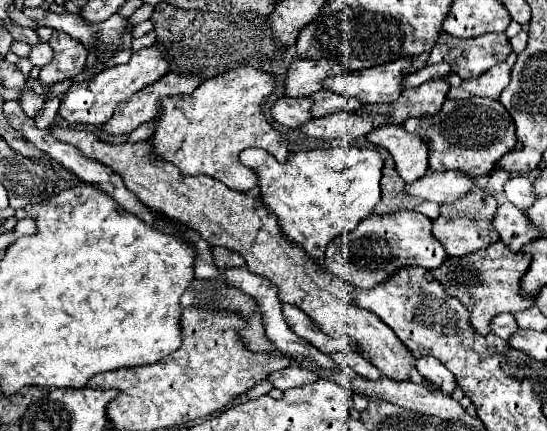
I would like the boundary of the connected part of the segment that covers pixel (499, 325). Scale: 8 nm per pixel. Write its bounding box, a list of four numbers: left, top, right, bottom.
[491,313,517,339]

